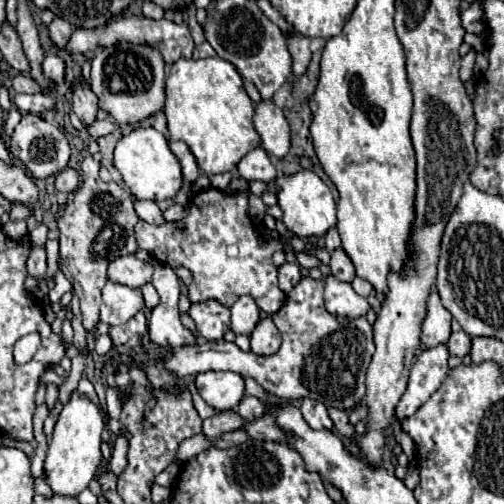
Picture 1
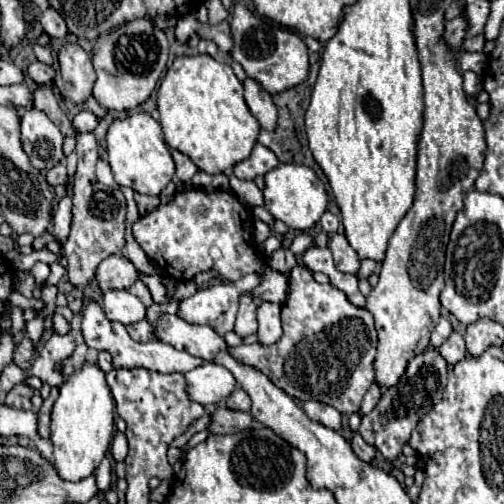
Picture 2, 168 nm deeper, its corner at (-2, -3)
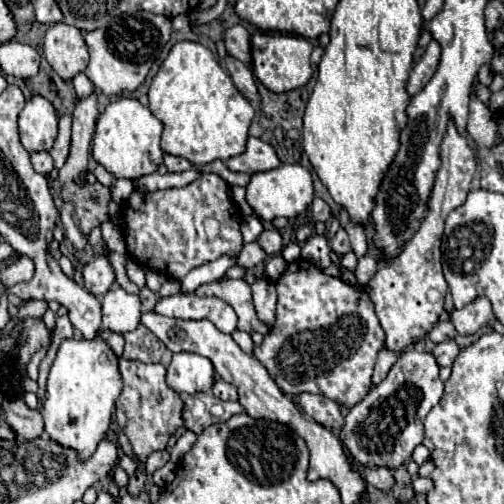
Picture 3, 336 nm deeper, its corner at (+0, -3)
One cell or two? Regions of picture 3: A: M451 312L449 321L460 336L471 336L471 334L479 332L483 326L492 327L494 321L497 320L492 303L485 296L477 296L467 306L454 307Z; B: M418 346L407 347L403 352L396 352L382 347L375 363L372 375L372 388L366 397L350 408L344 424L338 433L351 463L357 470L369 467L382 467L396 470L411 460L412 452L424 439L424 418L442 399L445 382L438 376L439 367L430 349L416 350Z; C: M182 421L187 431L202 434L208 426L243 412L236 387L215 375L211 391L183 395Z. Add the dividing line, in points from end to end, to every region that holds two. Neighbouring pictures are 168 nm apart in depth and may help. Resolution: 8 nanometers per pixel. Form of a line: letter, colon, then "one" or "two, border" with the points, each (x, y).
A: one
B: two, border (399, 354), (385, 376), (373, 385)
C: two, border (211, 391), (215, 397), (238, 401)

